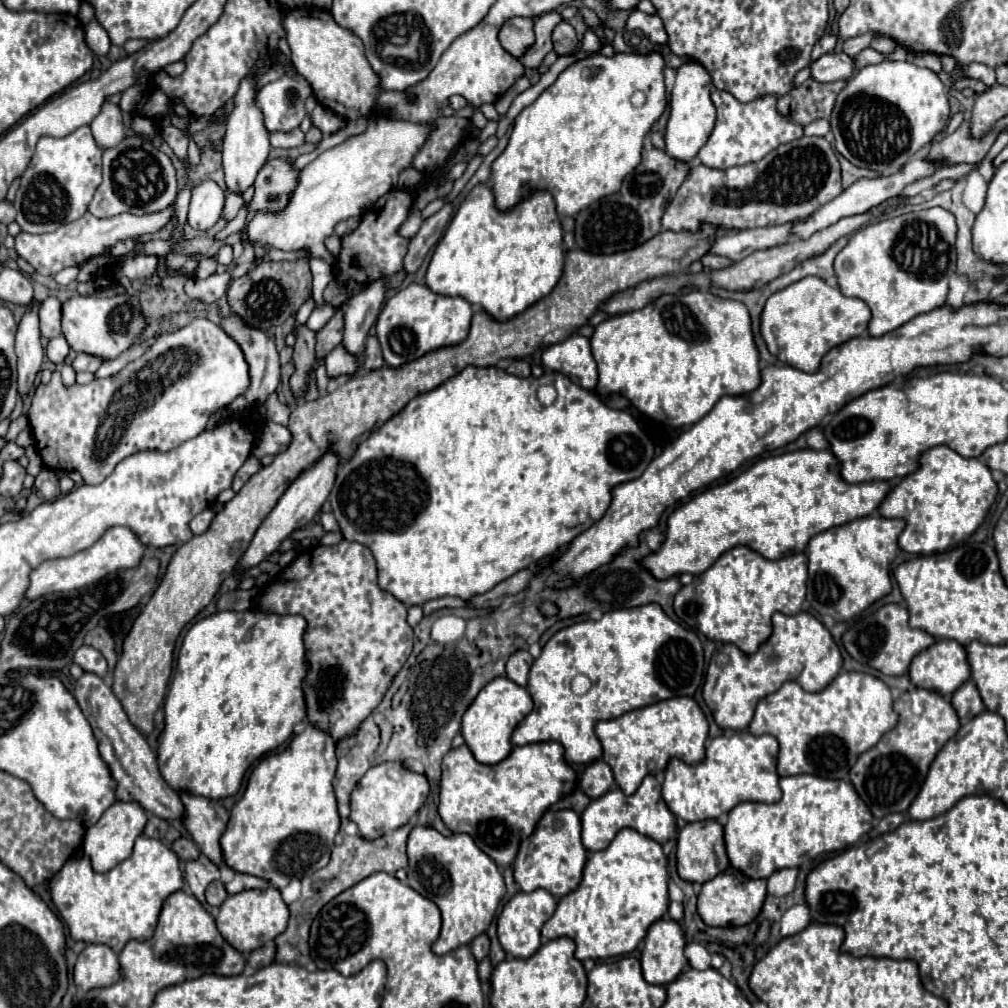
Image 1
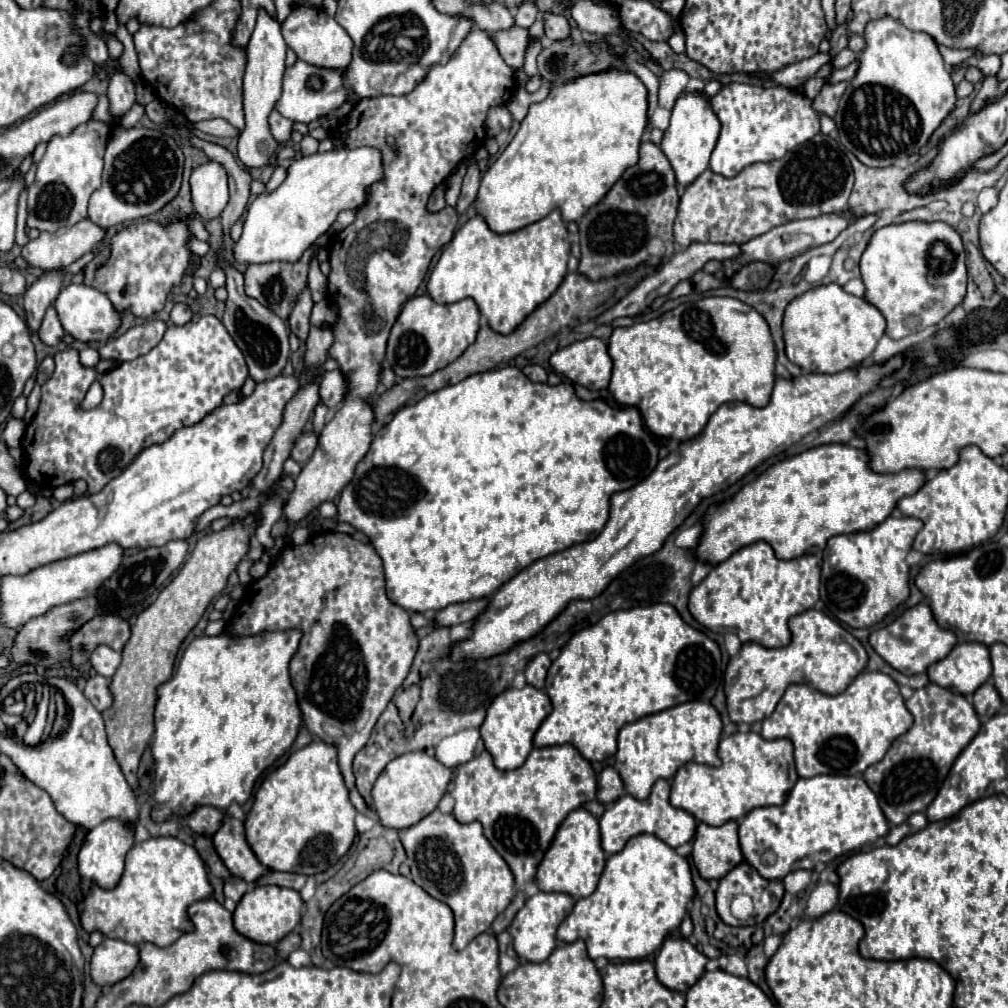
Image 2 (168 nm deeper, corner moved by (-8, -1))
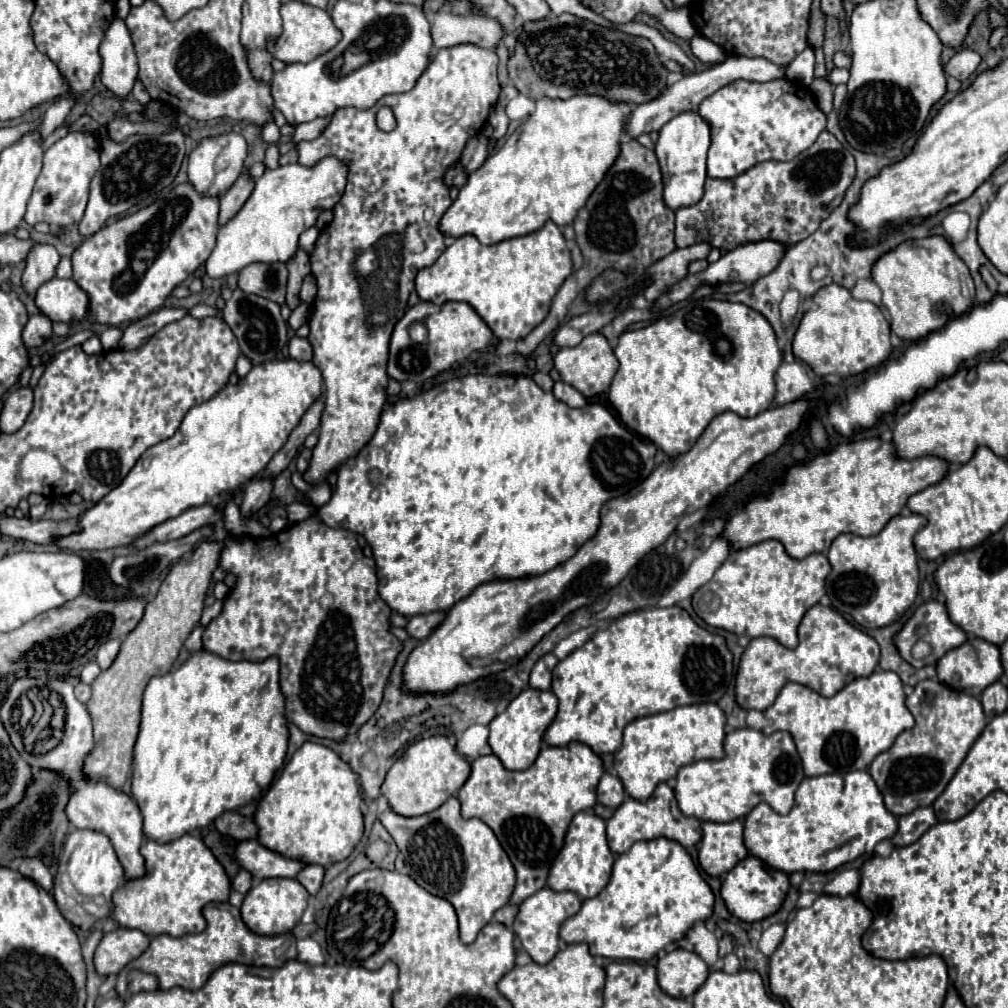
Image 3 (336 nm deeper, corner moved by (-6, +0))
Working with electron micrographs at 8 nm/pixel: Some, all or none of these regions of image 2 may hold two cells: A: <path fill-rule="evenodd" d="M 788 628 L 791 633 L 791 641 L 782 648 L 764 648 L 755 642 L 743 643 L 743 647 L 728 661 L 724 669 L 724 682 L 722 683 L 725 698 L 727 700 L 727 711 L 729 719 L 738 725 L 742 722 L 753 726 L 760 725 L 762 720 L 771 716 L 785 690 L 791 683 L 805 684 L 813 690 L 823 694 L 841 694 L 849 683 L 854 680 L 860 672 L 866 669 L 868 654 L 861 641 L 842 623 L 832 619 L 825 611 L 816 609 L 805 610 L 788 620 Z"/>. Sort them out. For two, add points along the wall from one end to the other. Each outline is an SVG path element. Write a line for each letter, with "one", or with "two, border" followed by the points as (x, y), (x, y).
A: one

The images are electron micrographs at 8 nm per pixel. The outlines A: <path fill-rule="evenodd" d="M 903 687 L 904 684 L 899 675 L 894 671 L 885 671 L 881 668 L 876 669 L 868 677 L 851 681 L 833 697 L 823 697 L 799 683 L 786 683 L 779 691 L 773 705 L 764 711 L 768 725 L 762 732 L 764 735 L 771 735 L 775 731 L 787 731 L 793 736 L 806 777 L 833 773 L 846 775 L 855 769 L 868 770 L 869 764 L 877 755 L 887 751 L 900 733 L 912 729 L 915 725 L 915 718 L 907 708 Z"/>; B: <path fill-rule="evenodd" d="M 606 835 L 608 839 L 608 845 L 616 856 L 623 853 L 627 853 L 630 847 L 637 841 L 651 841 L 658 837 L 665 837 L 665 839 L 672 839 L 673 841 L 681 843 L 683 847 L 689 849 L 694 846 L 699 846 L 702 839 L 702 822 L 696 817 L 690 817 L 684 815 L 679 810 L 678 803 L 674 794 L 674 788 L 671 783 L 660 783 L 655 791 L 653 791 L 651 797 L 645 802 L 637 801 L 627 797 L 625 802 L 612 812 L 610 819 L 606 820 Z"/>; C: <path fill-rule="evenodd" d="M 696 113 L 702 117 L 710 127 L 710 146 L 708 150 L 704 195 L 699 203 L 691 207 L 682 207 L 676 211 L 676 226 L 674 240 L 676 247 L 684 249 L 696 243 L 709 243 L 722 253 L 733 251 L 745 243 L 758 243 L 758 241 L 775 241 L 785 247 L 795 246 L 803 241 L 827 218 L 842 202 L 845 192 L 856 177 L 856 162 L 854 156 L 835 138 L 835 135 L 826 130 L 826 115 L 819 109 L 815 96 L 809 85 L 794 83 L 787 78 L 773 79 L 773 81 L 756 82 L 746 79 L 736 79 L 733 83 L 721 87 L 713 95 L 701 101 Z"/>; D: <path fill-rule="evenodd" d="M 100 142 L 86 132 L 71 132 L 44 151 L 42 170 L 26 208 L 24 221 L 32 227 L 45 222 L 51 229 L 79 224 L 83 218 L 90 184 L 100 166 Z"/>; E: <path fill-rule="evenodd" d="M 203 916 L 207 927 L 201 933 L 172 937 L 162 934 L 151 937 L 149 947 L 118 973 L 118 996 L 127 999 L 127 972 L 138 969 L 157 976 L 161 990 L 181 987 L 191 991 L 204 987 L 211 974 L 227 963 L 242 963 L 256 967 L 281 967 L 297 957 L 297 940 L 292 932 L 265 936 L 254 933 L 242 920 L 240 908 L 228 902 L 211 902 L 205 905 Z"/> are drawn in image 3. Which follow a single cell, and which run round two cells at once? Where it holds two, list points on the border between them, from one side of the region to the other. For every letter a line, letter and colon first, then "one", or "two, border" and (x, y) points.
A: one
B: one
C: two, border (825, 130), (810, 146), (789, 160), (763, 160), (731, 178), (708, 177)
D: one
E: one

